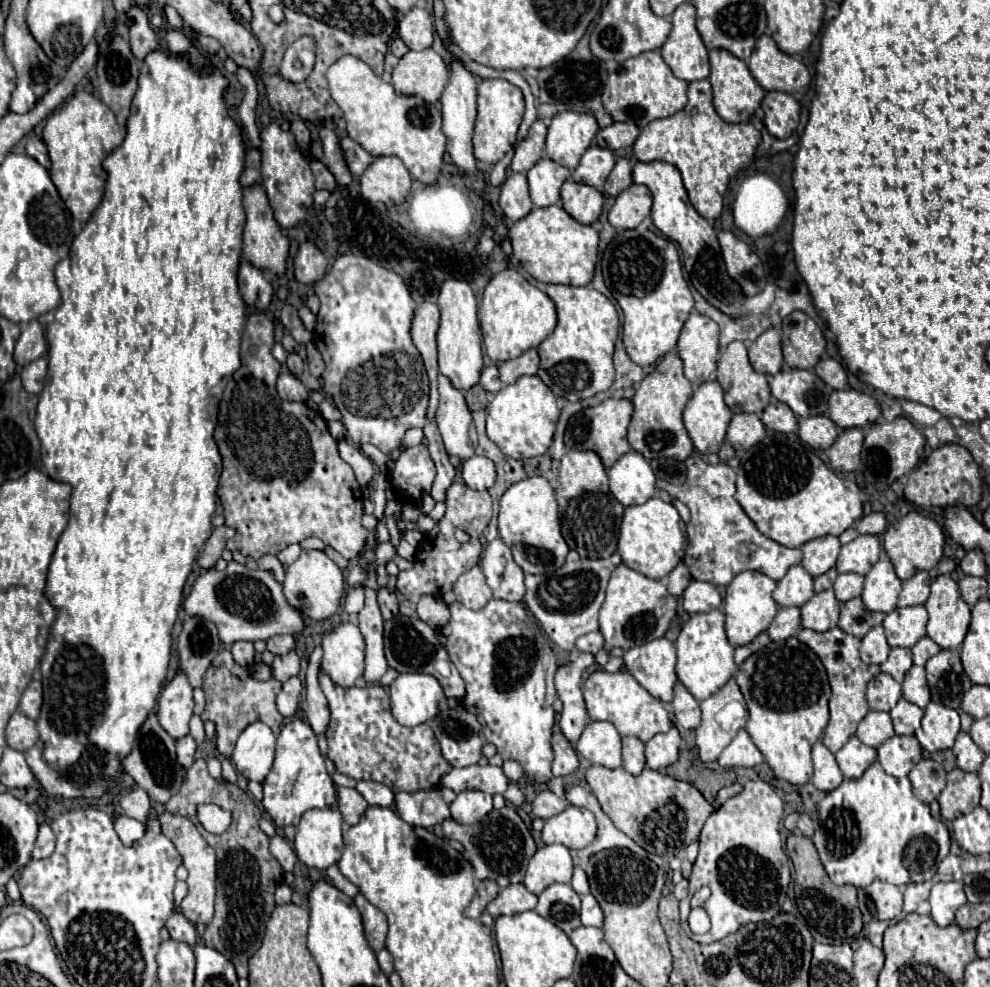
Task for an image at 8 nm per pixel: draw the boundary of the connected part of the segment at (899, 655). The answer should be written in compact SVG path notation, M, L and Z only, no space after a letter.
M891 649L889 659L881 665L881 671L889 673L895 681L901 683L911 665L913 665L913 661L911 661L911 649Z

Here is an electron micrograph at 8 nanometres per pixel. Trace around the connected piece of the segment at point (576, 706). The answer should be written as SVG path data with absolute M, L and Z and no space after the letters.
M579 653L579 657L571 663L565 663L555 673L555 687L559 693L559 699L563 701L563 711L559 719L559 727L563 735L575 743L583 731L583 727L589 723L581 685L583 685L583 671L593 665L591 653Z

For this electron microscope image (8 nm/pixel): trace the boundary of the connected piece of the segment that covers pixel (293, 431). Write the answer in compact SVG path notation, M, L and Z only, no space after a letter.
M251 313L241 341L241 369L233 373L225 397L219 405L219 423L215 427L215 441L223 457L223 473L219 479L219 499L225 513L225 525L237 533L229 549L239 549L243 555L259 559L267 553L277 555L291 543L301 543L307 537L317 537L331 545L345 559L355 559L367 539L367 529L361 525L363 493L355 479L351 465L347 465L337 451L337 441L331 437L321 413L309 409L305 403L281 401L275 389L281 373L281 363L271 355L273 323L265 313Z

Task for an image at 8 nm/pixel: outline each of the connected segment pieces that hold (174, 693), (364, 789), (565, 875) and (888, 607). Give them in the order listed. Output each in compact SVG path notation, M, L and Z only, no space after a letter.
M177 673L177 677L163 687L163 691L159 695L159 703L157 703L157 717L159 717L161 727L175 741L181 739L181 737L185 737L189 733L189 719L193 717L193 687L185 679L185 673Z
M357 781L355 787L369 805L379 805L379 807L391 807L393 805L393 791L383 785L383 783L375 783L375 781Z
M545 845L529 861L525 875L525 887L539 895L545 887L553 883L571 883L573 861L571 853L563 845Z
M881 559L865 575L865 587L861 599L869 611L889 613L897 607L897 597L901 591L901 581L893 571L889 559Z

